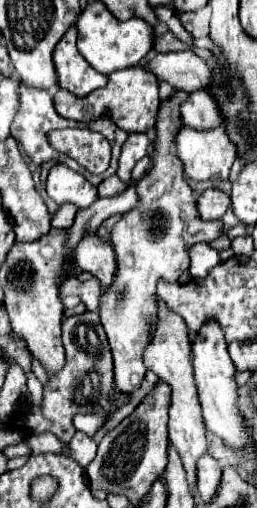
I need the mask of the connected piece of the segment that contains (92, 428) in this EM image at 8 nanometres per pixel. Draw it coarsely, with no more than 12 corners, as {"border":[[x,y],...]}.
{"border":[[109,413],[75,415],[77,431],[95,437],[103,429]]}

